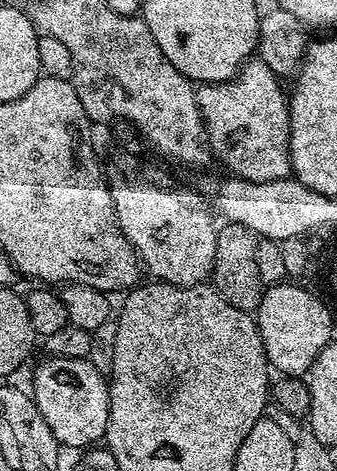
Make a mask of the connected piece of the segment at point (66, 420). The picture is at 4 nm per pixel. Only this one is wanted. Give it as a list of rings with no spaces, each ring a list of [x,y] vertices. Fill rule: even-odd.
[[[46,356],[33,373],[31,396],[39,407],[39,415],[47,419],[51,435],[66,450],[84,451],[96,446],[107,431],[109,418],[109,382],[106,374],[95,371],[88,359]]]

